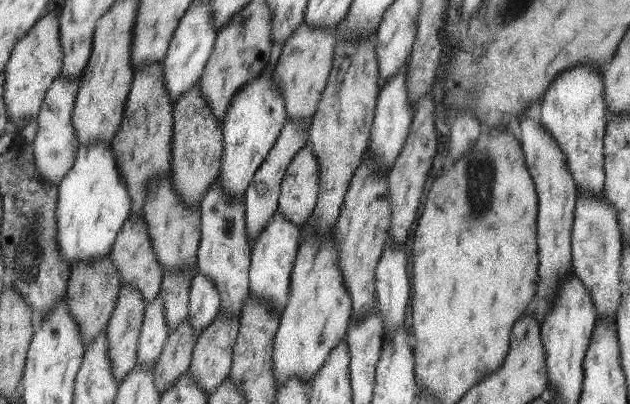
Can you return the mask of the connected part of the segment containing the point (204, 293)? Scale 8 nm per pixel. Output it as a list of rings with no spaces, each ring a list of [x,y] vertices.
[[[199,272],[194,274],[189,289],[187,321],[196,331],[196,336],[212,324],[221,311],[221,291],[214,285],[213,279]]]

